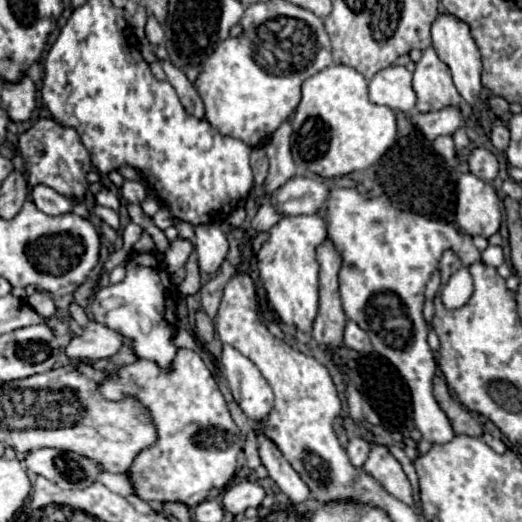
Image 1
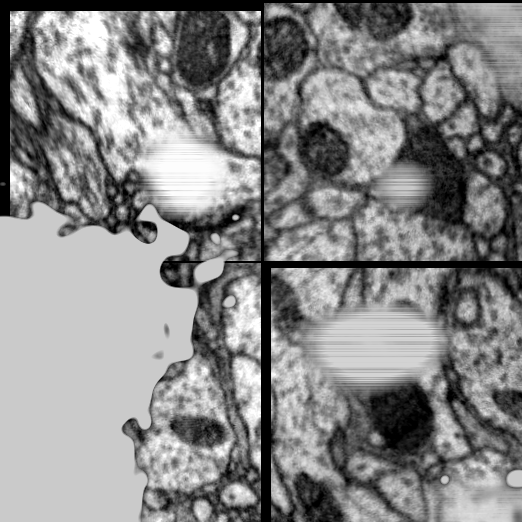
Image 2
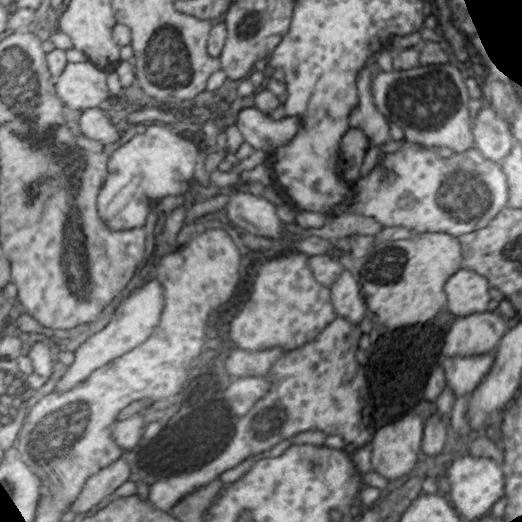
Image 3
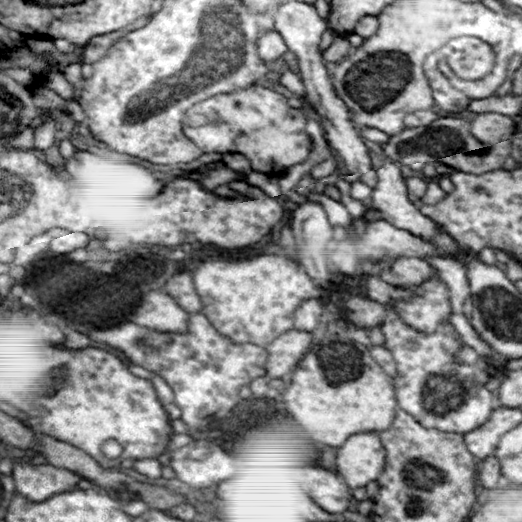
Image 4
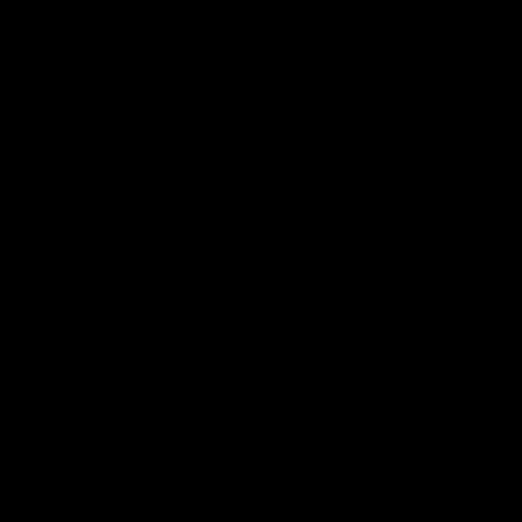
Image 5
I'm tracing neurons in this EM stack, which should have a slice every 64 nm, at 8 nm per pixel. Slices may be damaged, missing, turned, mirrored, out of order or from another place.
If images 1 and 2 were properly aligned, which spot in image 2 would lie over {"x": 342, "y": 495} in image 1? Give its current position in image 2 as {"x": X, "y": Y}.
{"x": 336, "y": 519}

